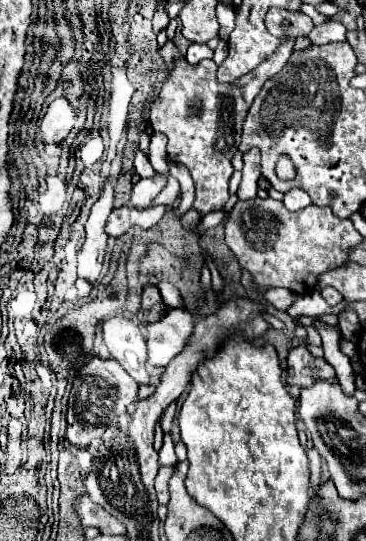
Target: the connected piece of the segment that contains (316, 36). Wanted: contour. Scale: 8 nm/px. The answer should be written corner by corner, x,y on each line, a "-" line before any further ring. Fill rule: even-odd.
329,21
325,25
313,27
313,31
307,37
315,45
325,45
325,43
333,43
333,41
345,41
345,27
341,23

